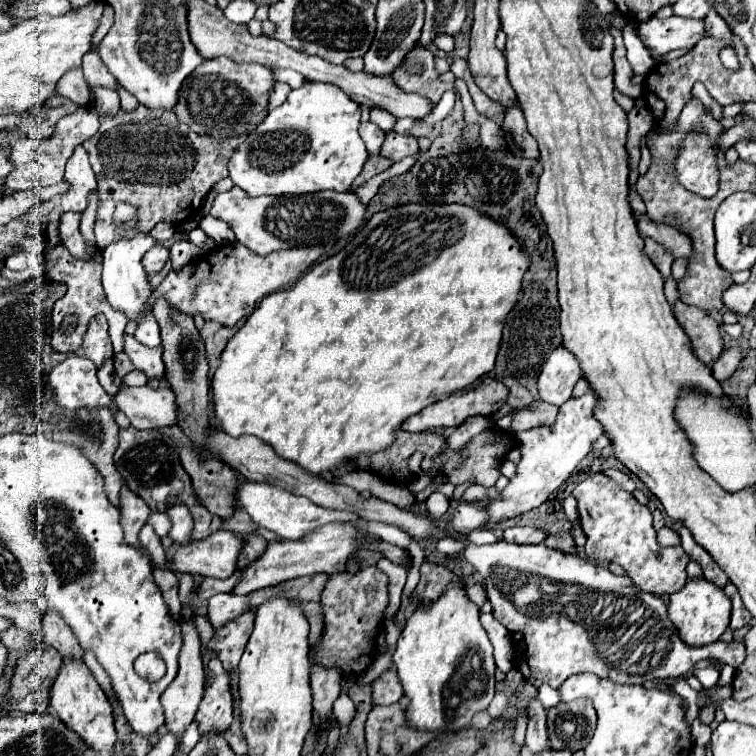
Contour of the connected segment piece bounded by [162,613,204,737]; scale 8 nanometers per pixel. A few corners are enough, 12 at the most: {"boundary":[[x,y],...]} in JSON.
{"boundary":[[182,619],[178,675],[162,693],[166,727],[182,737],[204,691],[202,641]]}

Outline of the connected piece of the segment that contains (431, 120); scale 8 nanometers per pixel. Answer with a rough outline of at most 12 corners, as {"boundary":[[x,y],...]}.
{"boundary":[[446,91],[434,111],[424,117],[428,125],[444,119],[456,101],[456,91]]}

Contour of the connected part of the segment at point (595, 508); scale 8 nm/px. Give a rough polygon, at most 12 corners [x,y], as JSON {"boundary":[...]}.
{"boundary":[[596,473],[574,489],[586,555],[646,593],[684,587],[690,557]]}

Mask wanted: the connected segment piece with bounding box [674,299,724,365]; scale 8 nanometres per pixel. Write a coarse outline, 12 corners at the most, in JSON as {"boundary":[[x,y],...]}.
{"boundary":[[674,301],[694,355],[712,365],[724,351],[718,323],[704,309]]}

